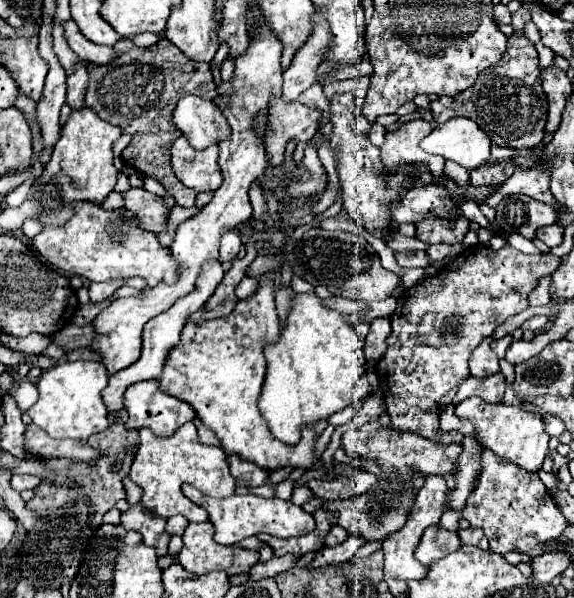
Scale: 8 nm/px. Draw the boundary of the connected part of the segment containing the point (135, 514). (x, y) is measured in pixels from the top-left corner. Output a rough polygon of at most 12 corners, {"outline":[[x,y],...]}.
{"outline":[[140,502],[122,514],[126,530],[140,532],[142,542],[158,556],[168,552],[172,536],[166,518],[146,510]]}

